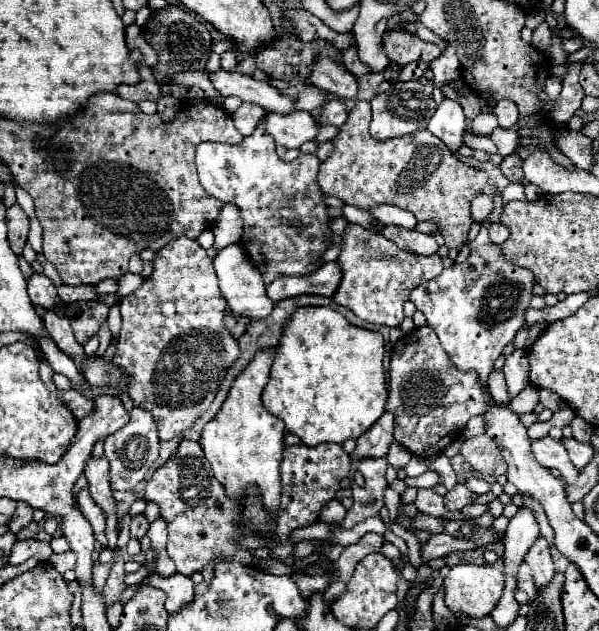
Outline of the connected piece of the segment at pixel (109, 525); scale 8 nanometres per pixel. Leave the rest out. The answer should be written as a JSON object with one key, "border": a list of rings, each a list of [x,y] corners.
{"border":[[[90,457],[86,461],[84,467],[84,475],[88,479],[88,489],[92,493],[92,499],[96,501],[96,505],[106,513],[106,537],[110,545],[116,545],[118,533],[118,519],[116,519],[116,503],[112,497],[112,489],[110,489],[110,473],[108,473],[108,461],[106,457]]]}

